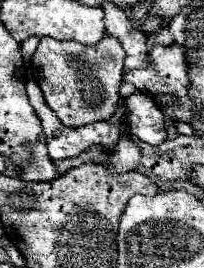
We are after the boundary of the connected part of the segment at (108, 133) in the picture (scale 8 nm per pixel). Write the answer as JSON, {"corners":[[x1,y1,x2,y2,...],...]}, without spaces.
{"corners":[[27,80,25,90,27,96,29,96,29,100,31,100,31,106,33,106,35,112,37,112,37,116,39,116,39,120,41,120,41,126,43,126,41,140,47,142,47,150,49,150,51,158,73,158,73,156,81,154,83,150,87,150,93,144,101,144,105,150,113,150,115,144,119,142,121,132,123,132,119,126,115,126,111,122,93,122,93,124,85,124,81,128,67,128,57,118,57,114,47,106,43,93,35,80]]}

